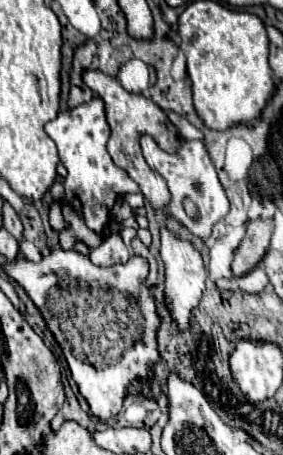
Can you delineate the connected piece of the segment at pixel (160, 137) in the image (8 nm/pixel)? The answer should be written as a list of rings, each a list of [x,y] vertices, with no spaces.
[[[84,71],[84,83],[96,95],[100,95],[100,99],[106,105],[106,117],[108,117],[108,123],[110,123],[110,129],[112,129],[112,137],[108,141],[108,153],[110,153],[112,161],[138,183],[144,199],[150,203],[152,209],[166,211],[166,207],[170,203],[170,191],[166,187],[166,181],[158,173],[154,173],[148,167],[148,163],[144,161],[142,149],[140,149],[140,137],[150,135],[162,151],[176,153],[182,145],[182,137],[180,137],[178,127],[168,119],[168,115],[156,103],[148,101],[144,95],[128,93],[124,87],[120,87],[120,83],[114,77],[108,77],[100,71]]]

